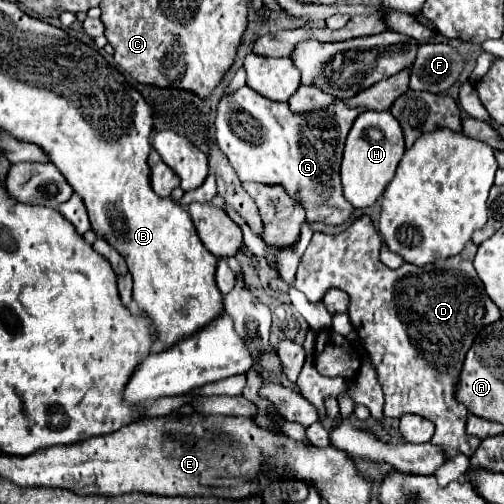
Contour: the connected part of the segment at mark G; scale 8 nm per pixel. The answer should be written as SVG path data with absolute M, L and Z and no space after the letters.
M248 85L232 91L232 93L222 93L220 101L218 101L218 109L216 109L216 141L218 141L218 147L222 149L222 153L228 157L232 169L238 173L240 181L256 181L256 183L278 183L278 185L284 185L286 191L290 195L294 195L304 207L306 207L306 219L308 221L324 221L324 223L330 223L330 225L338 225L342 221L346 221L352 213L352 205L342 197L342 185L340 185L340 159L342 159L342 149L344 149L344 141L346 141L346 135L354 123L354 119L362 113L362 109L348 109L342 101L336 101L334 105L330 105L328 109L318 109L318 111L310 111L310 113L302 113L302 115L296 115L288 109L286 103L276 103L276 101L270 101L262 95L258 95L254 89L250 89Z

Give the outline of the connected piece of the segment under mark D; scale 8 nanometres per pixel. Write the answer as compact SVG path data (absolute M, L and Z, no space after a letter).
M362 215L352 221L352 225L336 235L330 233L314 233L304 259L300 259L296 273L296 289L300 289L310 303L322 301L324 293L332 287L338 287L350 295L350 321L362 347L366 349L372 365L376 367L378 381L384 391L384 417L400 419L404 413L414 413L430 419L436 425L434 443L440 445L446 457L454 457L458 453L472 455L481 439L466 435L466 417L468 409L456 401L456 389L460 381L460 371L468 349L472 347L476 335L490 323L500 319L500 309L490 301L484 291L482 281L478 279L472 259L476 255L476 245L470 241L458 255L448 259L438 259L426 267L402 265L400 269L388 269L380 261L380 249L384 241L380 233L374 229L372 219Z

